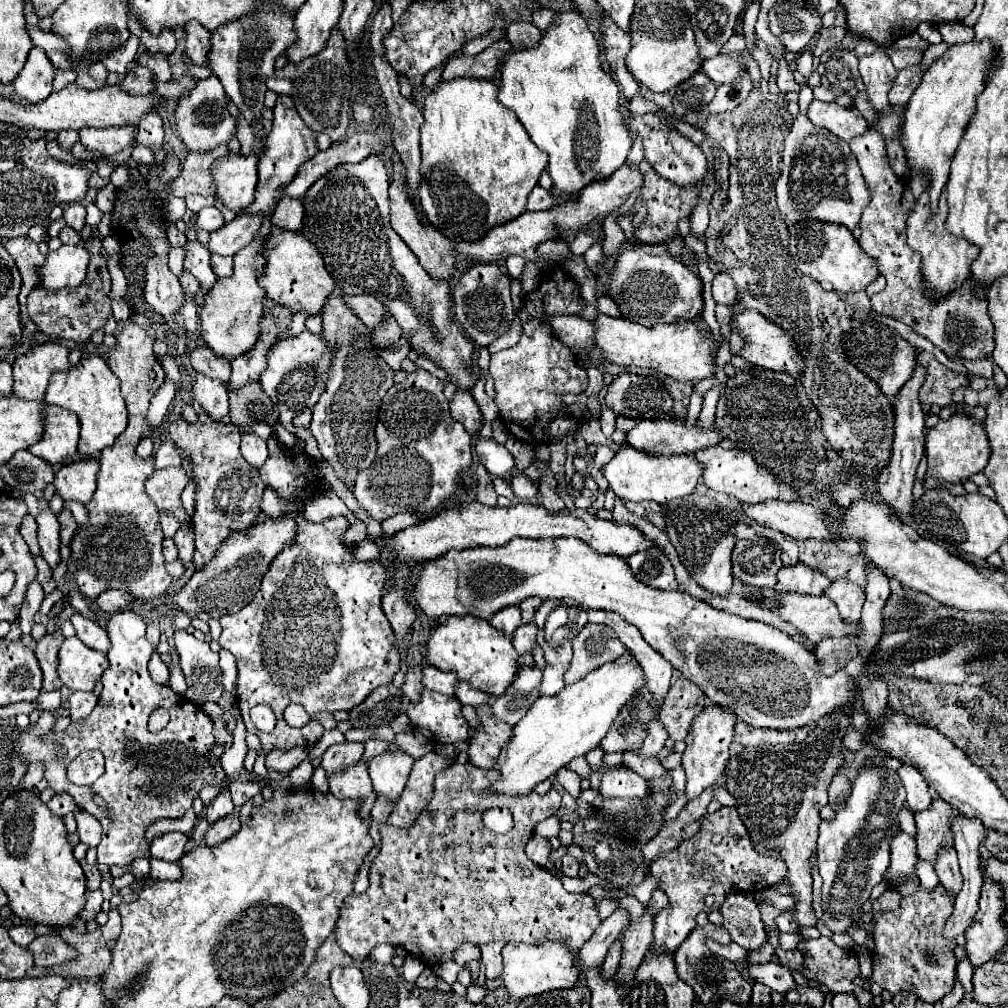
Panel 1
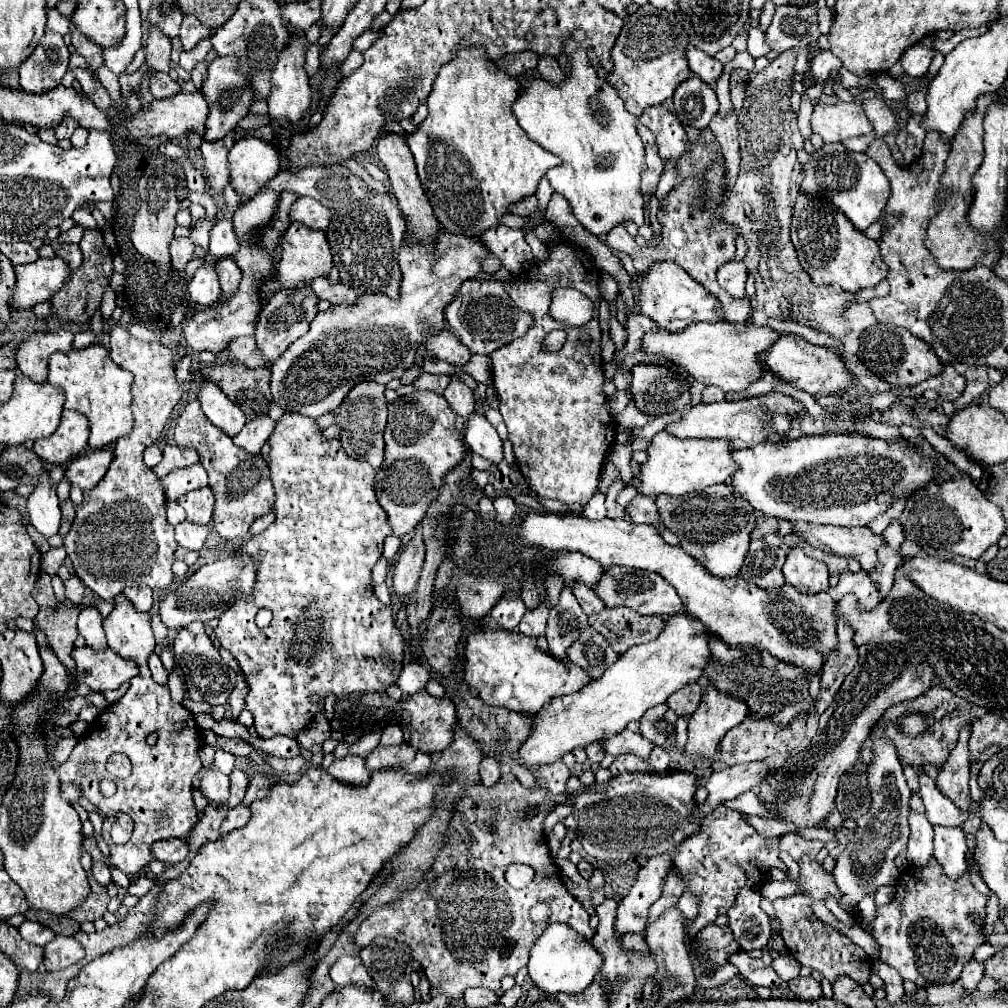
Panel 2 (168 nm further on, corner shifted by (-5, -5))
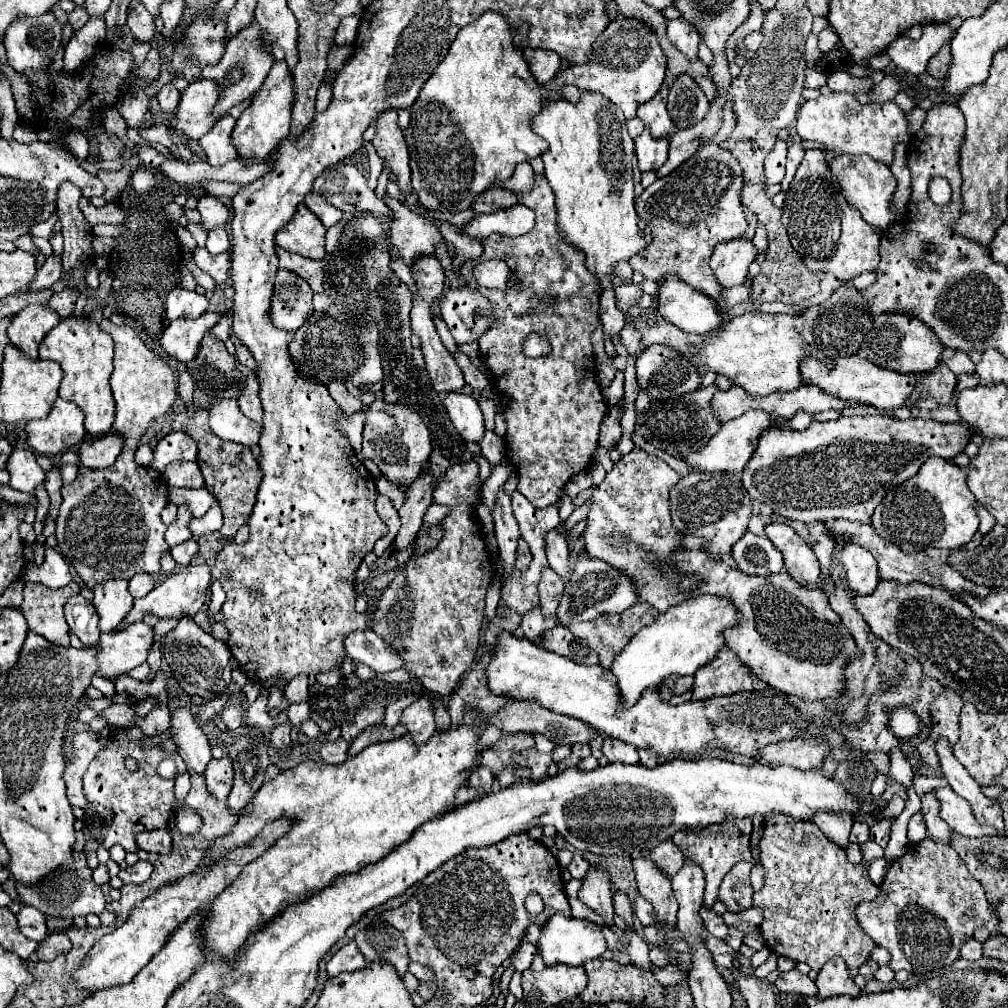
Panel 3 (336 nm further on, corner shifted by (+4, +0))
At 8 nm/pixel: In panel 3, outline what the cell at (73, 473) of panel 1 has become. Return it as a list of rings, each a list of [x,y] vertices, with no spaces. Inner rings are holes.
[[[108,433],[102,437],[86,439],[80,443],[78,453],[84,467],[104,469],[116,461],[124,445],[124,437],[120,433]]]

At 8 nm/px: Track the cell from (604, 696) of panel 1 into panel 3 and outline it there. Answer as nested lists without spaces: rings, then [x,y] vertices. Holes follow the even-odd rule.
[[[698,595],[680,605],[670,607],[666,613],[658,615],[658,619],[640,629],[624,651],[614,659],[612,673],[618,677],[618,689],[626,707],[632,707],[636,699],[640,699],[644,689],[660,687],[662,679],[678,673],[678,675],[694,675],[700,667],[710,663],[720,647],[724,645],[724,631],[732,629],[740,623],[740,613],[734,603],[726,597],[716,595]]]

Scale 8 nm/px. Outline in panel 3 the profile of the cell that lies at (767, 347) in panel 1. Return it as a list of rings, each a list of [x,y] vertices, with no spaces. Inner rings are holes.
[[[858,355],[846,359],[830,359],[826,365],[816,359],[806,359],[802,363],[802,377],[808,385],[818,385],[828,395],[836,395],[838,399],[868,403],[880,409],[898,409],[910,405],[910,393],[918,383],[916,375],[904,375],[898,371],[876,367],[872,361],[862,359]]]

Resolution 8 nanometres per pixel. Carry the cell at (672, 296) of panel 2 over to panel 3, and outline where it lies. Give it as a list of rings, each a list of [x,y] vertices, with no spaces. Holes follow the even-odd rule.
[[[668,277],[660,283],[658,301],[660,315],[686,333],[706,335],[722,325],[722,315],[716,309],[716,303],[712,303],[704,293],[682,283],[678,277]]]

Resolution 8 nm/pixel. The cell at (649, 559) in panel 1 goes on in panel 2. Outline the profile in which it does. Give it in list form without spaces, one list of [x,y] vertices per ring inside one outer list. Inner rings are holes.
[[[611,566],[599,580],[595,594],[605,602],[605,606],[627,606],[639,614],[673,614],[681,612],[683,604],[681,598],[677,596],[675,588],[657,576],[657,572],[645,572],[645,570],[635,570],[635,568],[625,568],[625,566]]]

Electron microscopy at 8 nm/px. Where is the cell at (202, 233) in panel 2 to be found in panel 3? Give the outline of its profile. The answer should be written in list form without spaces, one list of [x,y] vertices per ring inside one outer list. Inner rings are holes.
[[[206,195],[206,197],[202,197],[202,199],[198,201],[198,211],[200,211],[200,215],[202,215],[200,225],[202,225],[204,229],[208,229],[208,231],[210,231],[212,227],[224,225],[224,223],[228,221],[228,217],[230,217],[230,211],[226,209],[226,205],[224,205],[220,199],[212,197],[212,195]]]

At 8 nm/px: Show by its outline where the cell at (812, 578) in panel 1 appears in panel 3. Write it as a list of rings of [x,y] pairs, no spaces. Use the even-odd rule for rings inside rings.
[[[768,523],[764,527],[766,537],[784,555],[784,565],[792,577],[802,577],[806,583],[816,583],[820,575],[820,563],[806,541],[796,535],[790,525]]]

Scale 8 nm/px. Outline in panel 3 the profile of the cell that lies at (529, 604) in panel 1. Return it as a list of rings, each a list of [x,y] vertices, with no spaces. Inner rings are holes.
[[[520,537],[520,543],[518,543],[518,551],[516,551],[516,569],[524,571],[532,561],[532,553],[528,551],[528,543],[524,543],[524,539]]]

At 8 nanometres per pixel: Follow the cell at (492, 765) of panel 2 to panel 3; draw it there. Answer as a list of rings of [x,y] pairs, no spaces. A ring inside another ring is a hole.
[[[480,765],[480,767],[474,769],[474,773],[472,773],[472,777],[470,777],[470,785],[472,785],[474,789],[478,789],[480,793],[490,793],[492,783],[494,783],[494,775],[492,775],[492,771],[490,771],[488,767]]]

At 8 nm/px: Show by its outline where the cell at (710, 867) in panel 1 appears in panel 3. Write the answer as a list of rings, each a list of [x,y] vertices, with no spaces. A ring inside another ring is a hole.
[[[730,819],[720,825],[718,833],[712,833],[710,829],[700,831],[680,831],[672,837],[672,841],[682,849],[682,853],[698,863],[706,873],[706,893],[704,893],[704,905],[712,907],[718,899],[718,887],[724,879],[724,875],[742,859],[752,859],[750,853],[750,833],[752,833],[752,821],[750,819]]]

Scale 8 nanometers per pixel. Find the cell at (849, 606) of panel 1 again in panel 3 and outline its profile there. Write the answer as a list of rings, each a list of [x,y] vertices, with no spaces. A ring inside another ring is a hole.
[[[848,543],[842,553],[838,553],[838,561],[846,569],[846,583],[858,595],[870,595],[878,583],[878,567],[876,559],[860,545]]]

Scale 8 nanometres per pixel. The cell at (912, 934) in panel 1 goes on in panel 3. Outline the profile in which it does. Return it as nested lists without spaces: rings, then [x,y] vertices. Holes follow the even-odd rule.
[[[926,837],[890,863],[880,895],[874,901],[858,903],[856,919],[876,945],[890,951],[894,971],[906,969],[920,975],[952,965],[958,959],[960,947],[972,937],[974,929],[988,923],[990,901],[958,853],[950,845]]]

